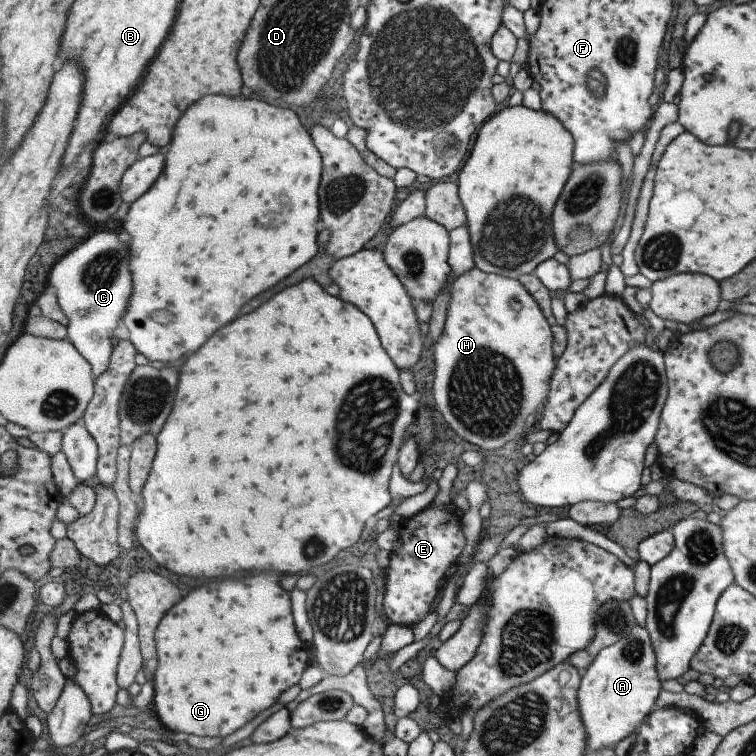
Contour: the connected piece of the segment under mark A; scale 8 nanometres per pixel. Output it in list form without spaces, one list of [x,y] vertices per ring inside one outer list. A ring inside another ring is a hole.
[[[637,625],[629,636],[604,648],[583,674],[578,701],[586,726],[589,750],[616,748],[619,742],[639,730],[654,711],[662,690],[663,682],[657,674],[657,658],[649,632]]]

